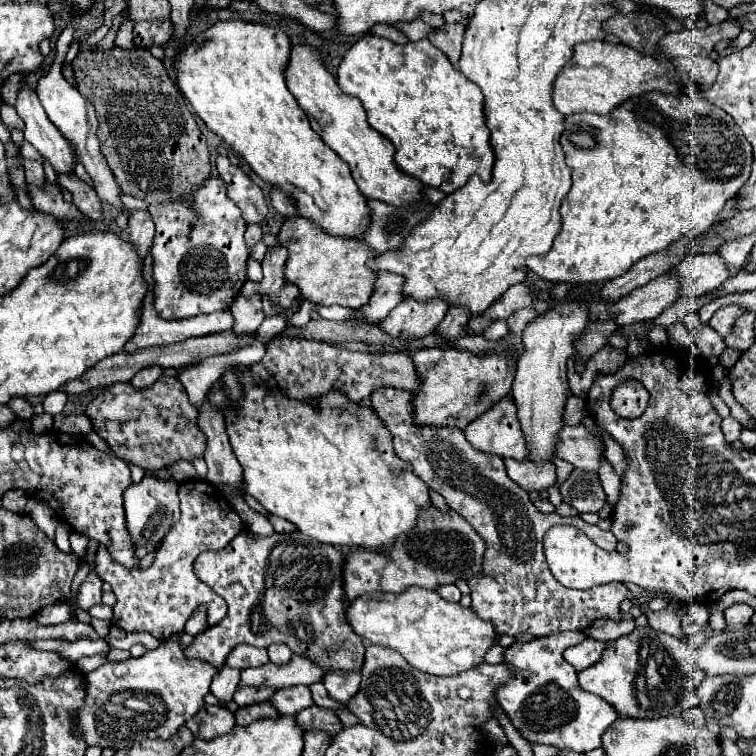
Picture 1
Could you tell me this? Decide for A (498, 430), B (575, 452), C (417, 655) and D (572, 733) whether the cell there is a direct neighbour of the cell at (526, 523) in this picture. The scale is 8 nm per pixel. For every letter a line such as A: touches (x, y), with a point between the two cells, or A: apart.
A: touches (480, 450)
B: apart
C: touches (485, 619)
D: touches (560, 631)

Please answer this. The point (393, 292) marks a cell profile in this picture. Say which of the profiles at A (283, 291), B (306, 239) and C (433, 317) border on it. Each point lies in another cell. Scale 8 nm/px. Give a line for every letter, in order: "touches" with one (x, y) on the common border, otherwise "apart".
A: apart
B: touches (372, 293)
C: touches (392, 309)

